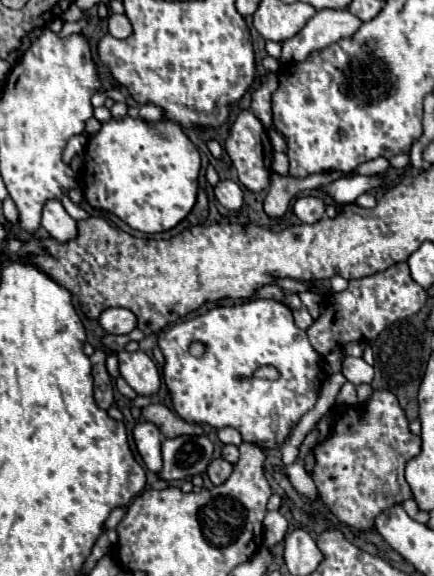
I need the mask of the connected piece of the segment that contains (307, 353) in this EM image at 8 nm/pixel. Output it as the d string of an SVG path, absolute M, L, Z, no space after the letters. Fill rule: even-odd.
M257 299L231 307L215 307L207 315L181 321L159 333L159 349L165 355L163 379L177 415L185 421L209 423L215 429L223 429L225 425L235 427L243 435L243 441L277 447L287 439L291 427L303 417L303 413L315 405L319 395L321 357L311 347L307 333L295 325L291 309L275 299ZM193 341L203 341L207 345L207 353L203 357L193 357L189 353L189 345ZM265 365L273 365L279 371L279 379L271 381L253 377L253 373Z

